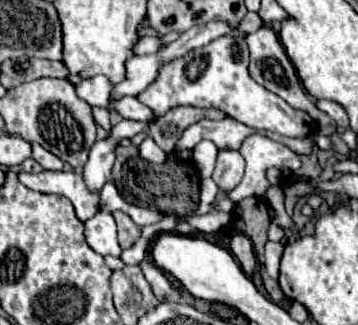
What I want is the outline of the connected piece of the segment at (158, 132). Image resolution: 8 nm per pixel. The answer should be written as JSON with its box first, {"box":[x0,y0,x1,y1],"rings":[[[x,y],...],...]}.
{"box":[149,106,225,154],"rings":[[[179,106],[169,110],[167,114],[163,114],[157,122],[153,122],[149,126],[149,136],[157,142],[157,146],[161,150],[165,150],[167,154],[171,154],[171,150],[175,148],[175,142],[179,140],[179,134],[183,134],[183,130],[203,118],[225,118],[223,112],[209,108],[189,108],[189,106]]]}

